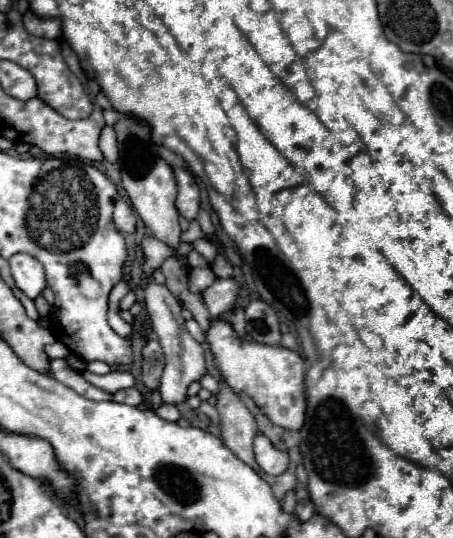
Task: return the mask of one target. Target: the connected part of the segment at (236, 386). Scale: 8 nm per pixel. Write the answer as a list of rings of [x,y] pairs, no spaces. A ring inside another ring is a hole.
[[[215,320],[211,324],[207,330],[207,342],[223,372],[223,378],[237,394],[249,396],[273,424],[285,430],[301,430],[305,422],[307,398],[303,386],[305,360],[297,352],[283,346],[243,342],[237,338],[231,324],[223,320]]]

